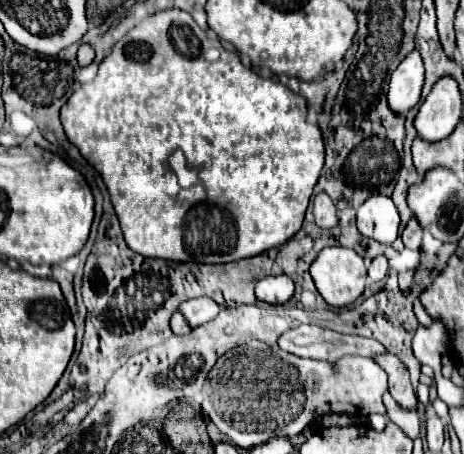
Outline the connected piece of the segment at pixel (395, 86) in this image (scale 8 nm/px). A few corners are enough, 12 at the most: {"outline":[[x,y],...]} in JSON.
{"outline":[[411,51],[391,75],[389,107],[407,113],[419,103],[425,75]]}

